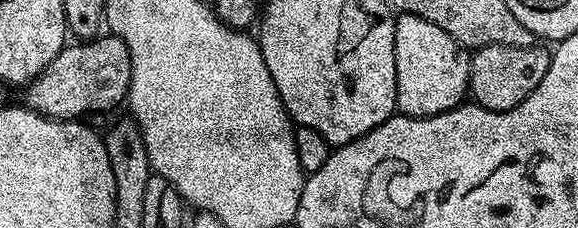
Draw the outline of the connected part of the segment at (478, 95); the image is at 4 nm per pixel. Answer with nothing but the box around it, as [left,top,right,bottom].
[469,45,551,113]

